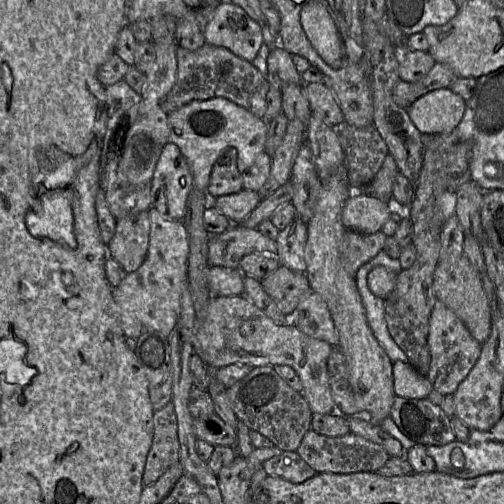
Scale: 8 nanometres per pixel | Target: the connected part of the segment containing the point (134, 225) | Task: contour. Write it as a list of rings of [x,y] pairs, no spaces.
[[[139,212],[116,221],[113,238],[107,244],[107,253],[126,273],[137,270],[144,262],[150,235],[148,212]]]

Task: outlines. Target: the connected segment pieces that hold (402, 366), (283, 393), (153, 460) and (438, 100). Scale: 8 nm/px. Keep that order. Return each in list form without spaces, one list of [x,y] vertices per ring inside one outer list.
[[[393,362],[393,382],[396,396],[422,399],[434,389],[429,379],[411,363]]]
[[[270,365],[254,367],[247,376],[227,389],[233,410],[238,419],[272,441],[282,451],[296,451],[305,433],[311,429],[312,411],[304,396],[293,390]]]
[[[173,401],[154,411],[154,437],[143,474],[145,487],[154,484],[173,464],[180,461],[178,420]]]
[[[450,88],[430,91],[405,108],[421,134],[453,132],[463,118],[466,101]]]

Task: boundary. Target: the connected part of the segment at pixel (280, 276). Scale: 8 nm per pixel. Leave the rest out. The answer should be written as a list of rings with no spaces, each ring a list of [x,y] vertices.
[[[280,264],[260,281],[266,293],[285,315],[293,313],[301,299],[311,291],[305,273],[292,270],[284,264]]]

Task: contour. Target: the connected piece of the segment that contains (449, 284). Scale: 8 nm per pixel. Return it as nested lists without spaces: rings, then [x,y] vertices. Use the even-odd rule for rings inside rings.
[[[463,254],[455,262],[438,262],[433,275],[433,291],[465,324],[469,332],[481,345],[491,333],[491,307],[485,294],[479,272]]]

